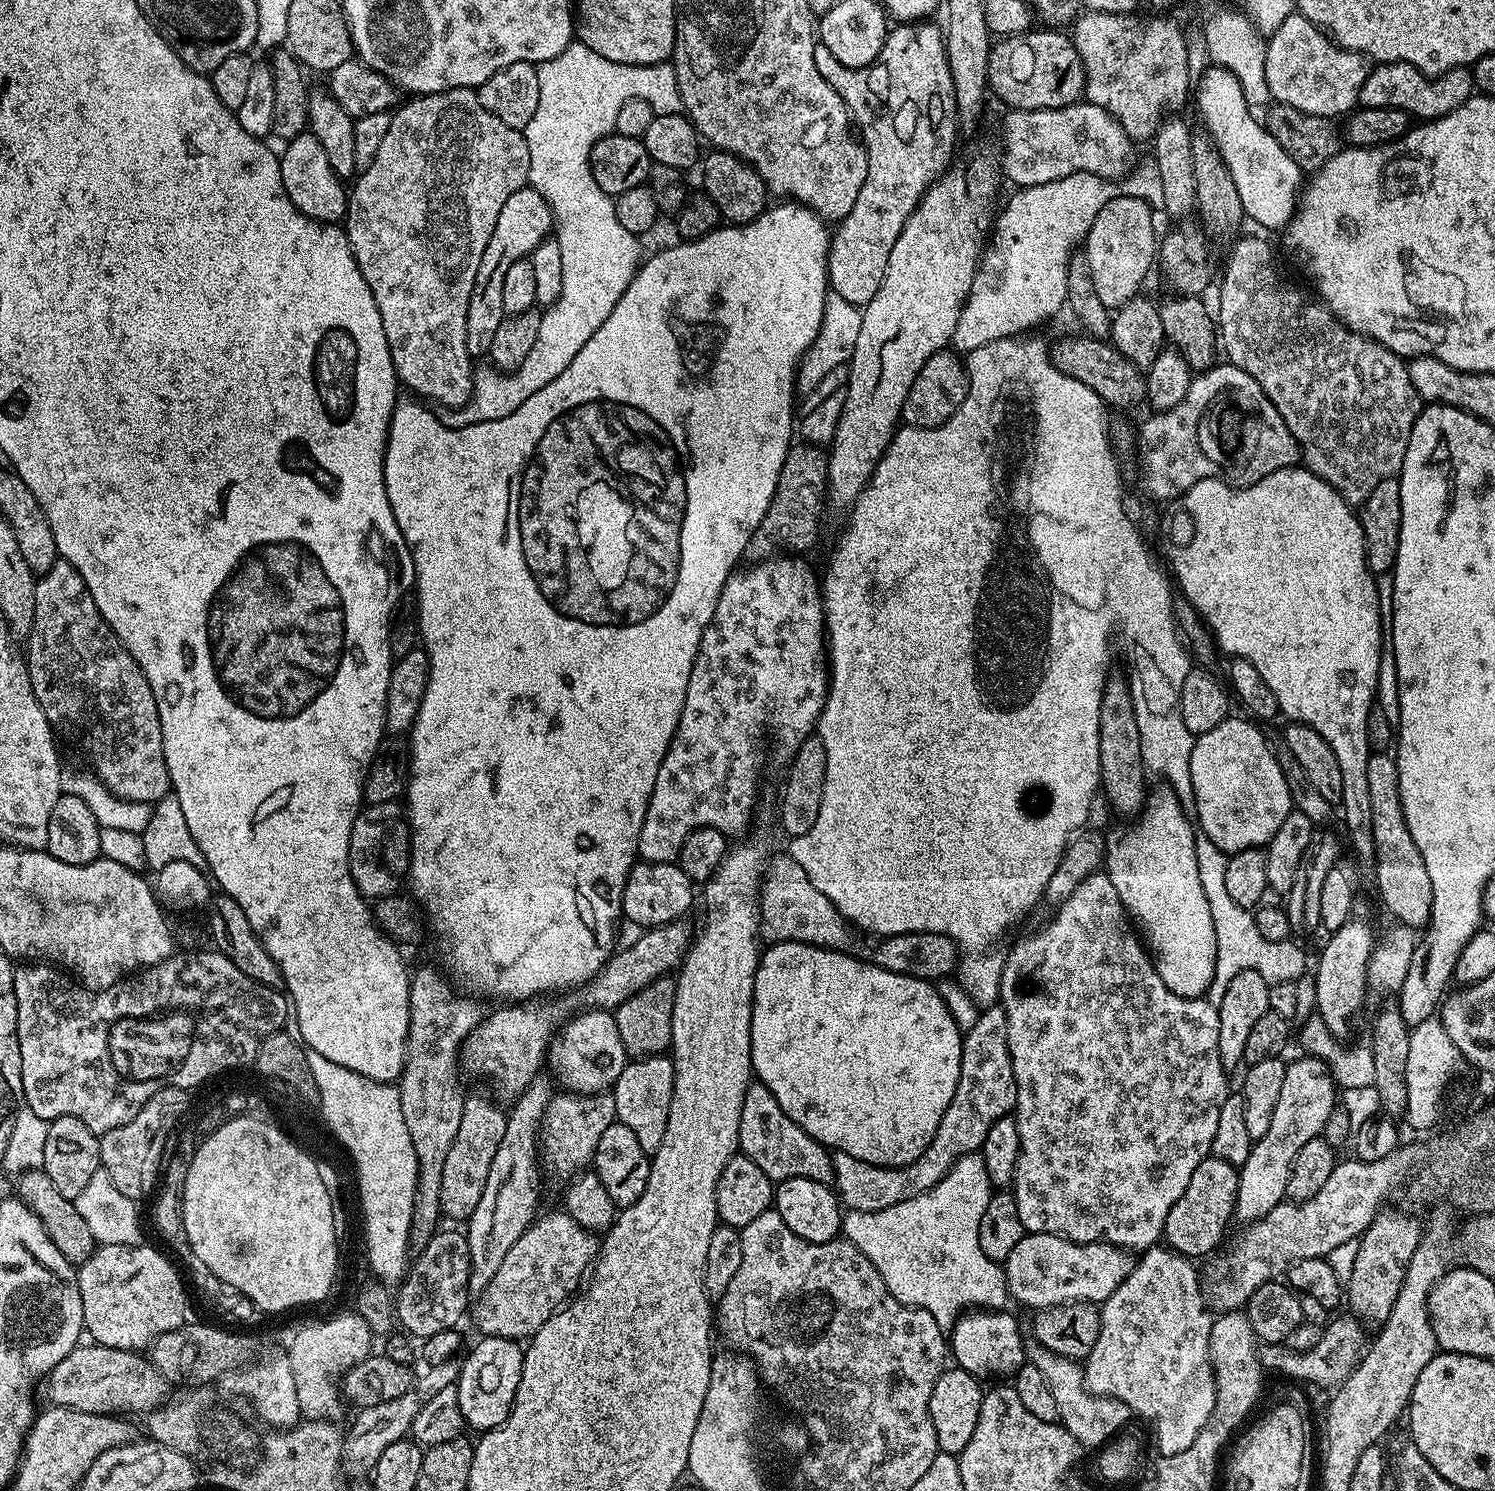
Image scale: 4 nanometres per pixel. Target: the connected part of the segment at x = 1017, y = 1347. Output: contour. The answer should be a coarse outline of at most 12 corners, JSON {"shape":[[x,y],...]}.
{"shape":[[968,1310],[950,1356],[971,1376],[1015,1377],[1026,1336],[1008,1310]]}

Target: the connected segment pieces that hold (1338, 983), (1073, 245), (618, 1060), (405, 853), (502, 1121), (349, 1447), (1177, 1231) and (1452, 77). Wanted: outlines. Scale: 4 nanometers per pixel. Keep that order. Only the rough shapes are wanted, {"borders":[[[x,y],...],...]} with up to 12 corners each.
{"borders":[[[1353,915],[1319,949],[1316,1008],[1337,1038],[1368,987],[1372,928]],[[1155,163],[1119,183],[1079,172],[1044,184],[1048,236],[1071,253],[1116,196],[1163,209]],[[615,1015],[572,1016],[546,1060],[564,1088],[611,1089],[626,1063]],[[395,800],[354,818],[350,874],[369,902],[399,893],[412,833]],[[464,1097],[442,1165],[440,1210],[467,1221],[482,1202],[508,1112]],[[461,1361],[425,1367],[406,1394],[359,1409],[344,1460],[371,1470],[418,1410],[455,1385]],[[1209,1154],[1166,1214],[1163,1243],[1211,1257],[1233,1223],[1237,1165]],[[1376,64],[1362,108],[1397,108],[1427,122],[1473,95],[1467,67],[1423,76]]]}

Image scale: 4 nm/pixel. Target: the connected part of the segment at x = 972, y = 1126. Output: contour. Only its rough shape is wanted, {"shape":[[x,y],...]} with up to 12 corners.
{"shape":[[1004,1009],[963,1033],[954,1098],[901,1168],[835,1153],[847,1211],[918,1198],[1015,1109]]}

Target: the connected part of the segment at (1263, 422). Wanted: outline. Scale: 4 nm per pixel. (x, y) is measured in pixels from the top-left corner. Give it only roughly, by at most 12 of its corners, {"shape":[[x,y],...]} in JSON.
{"shape":[[1227,362],[1138,428],[1156,500],[1301,463],[1262,386]]}

